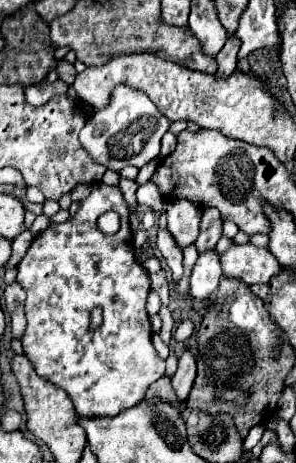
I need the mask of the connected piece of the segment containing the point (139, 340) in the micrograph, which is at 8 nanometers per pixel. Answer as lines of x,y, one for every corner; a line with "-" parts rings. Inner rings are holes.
97,182
93,184
91,194
81,202
77,214
63,224
51,224
47,230
43,230
17,266
17,282
21,282
27,292
27,328
21,338
23,354
33,362
39,376
47,378
69,394
77,414
85,418
111,418
121,410
137,406
145,398
147,388
165,374
165,360
157,356
151,344
151,322
145,310
151,282
147,270
135,258
133,232
127,218
129,208
119,186
-
109,210
117,212
121,218
121,230
113,236
107,236
97,228
97,218
-
95,306
103,310
103,324
91,332
89,312

